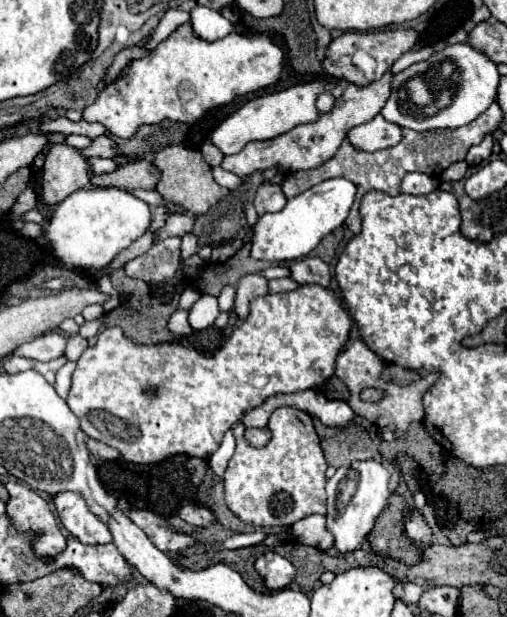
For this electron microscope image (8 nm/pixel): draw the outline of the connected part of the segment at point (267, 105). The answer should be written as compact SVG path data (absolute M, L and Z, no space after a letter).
M312 80L312 82L290 86L290 88L280 90L280 92L256 96L256 98L248 100L242 108L238 108L234 114L230 114L224 122L220 122L220 126L216 126L216 130L212 132L210 140L224 154L236 154L248 142L254 142L254 140L272 140L272 138L276 138L276 136L292 130L294 126L298 126L302 122L316 122L318 116L320 116L320 112L316 108L316 98L326 88L328 88L326 80Z

